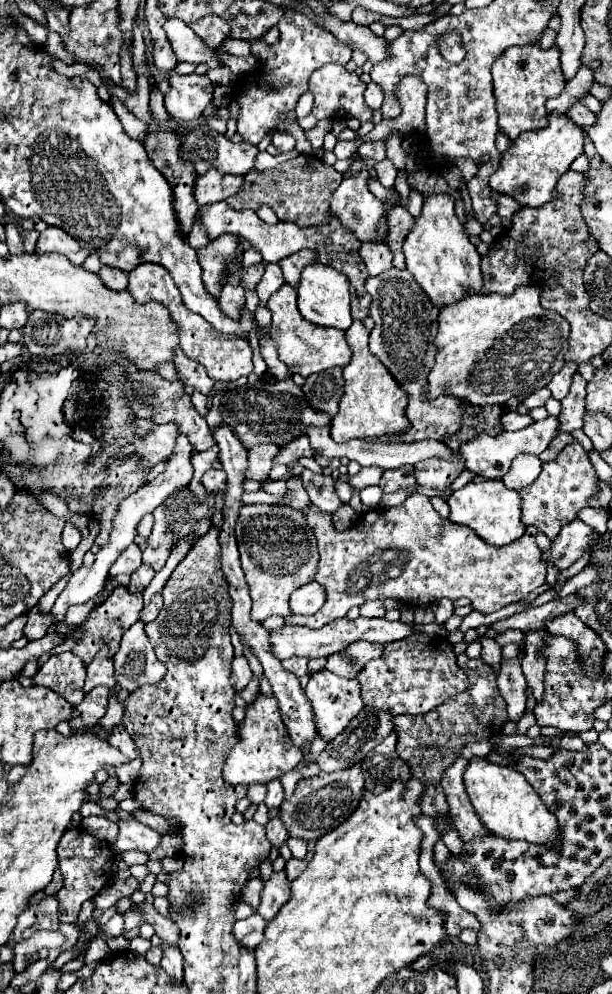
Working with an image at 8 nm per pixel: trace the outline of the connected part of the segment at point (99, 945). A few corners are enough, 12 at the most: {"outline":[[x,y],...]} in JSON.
{"outline":[[101,939],[90,944],[84,956],[84,964],[105,959],[110,954]]}

